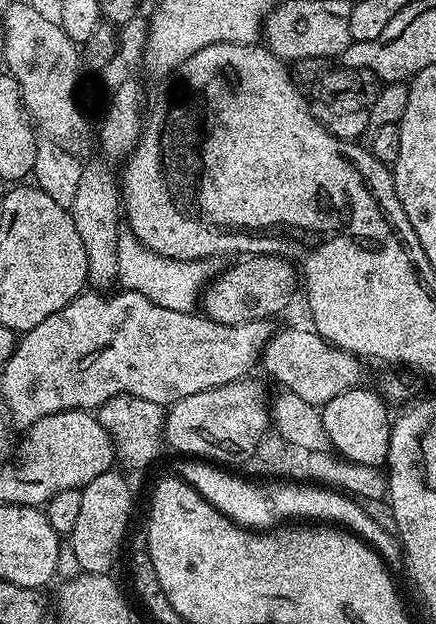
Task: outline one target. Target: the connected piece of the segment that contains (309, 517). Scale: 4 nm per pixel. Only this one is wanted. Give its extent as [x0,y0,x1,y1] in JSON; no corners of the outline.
[174,459,402,562]

